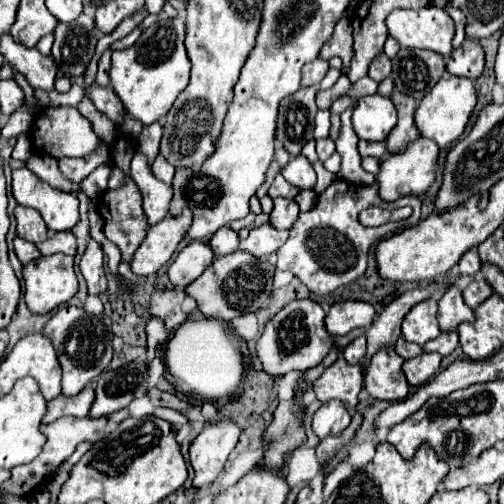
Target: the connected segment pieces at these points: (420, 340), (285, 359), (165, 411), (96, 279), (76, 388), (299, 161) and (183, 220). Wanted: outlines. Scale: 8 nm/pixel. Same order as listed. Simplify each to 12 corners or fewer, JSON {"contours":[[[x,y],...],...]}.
{"contours":[[[436,300],[416,304],[402,322],[402,336],[424,346],[440,336]],[[286,304],[256,344],[264,370],[306,372],[334,346],[324,308]],[[156,408],[158,416],[173,425],[188,424],[186,416],[170,408]],[[88,238],[80,260],[88,294],[106,290],[104,250]],[[60,308],[42,328],[76,396],[112,360],[106,314]],[[302,154],[284,166],[282,176],[300,190],[316,184],[316,172]],[[192,212],[152,226],[130,262],[132,272],[154,276],[172,258]]]}

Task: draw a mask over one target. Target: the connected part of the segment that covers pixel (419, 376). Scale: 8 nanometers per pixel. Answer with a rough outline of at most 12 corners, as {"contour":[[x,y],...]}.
{"contour":[[424,352],[404,362],[410,386],[426,384],[440,368],[442,356]]}

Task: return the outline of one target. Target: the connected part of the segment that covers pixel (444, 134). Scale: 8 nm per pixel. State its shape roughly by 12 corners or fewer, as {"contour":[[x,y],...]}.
{"contour":[[442,78],[418,104],[416,126],[440,148],[464,132],[474,82]]}

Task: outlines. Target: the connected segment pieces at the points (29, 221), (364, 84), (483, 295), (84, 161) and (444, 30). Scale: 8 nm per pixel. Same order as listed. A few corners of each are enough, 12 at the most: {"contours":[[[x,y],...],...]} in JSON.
{"contours":[[[16,206],[16,234],[44,242],[48,228],[34,208]],[[364,76],[352,84],[348,96],[358,100],[374,94],[378,84]],[[474,280],[464,288],[464,300],[478,308],[494,290],[486,280]],[[102,148],[84,158],[60,158],[58,168],[70,182],[82,182],[108,162]],[[444,8],[394,10],[388,34],[402,48],[452,52],[454,22]]]}

